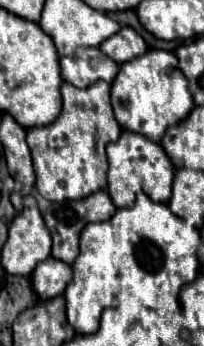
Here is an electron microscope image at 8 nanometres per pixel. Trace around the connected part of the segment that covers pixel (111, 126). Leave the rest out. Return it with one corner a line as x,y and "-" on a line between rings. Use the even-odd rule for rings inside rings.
98,81
88,89
78,89
62,83
64,107
60,117
46,127
28,129
28,147
36,169
36,191
48,201
84,199
100,189
106,189
106,145
122,133
110,105
110,85

